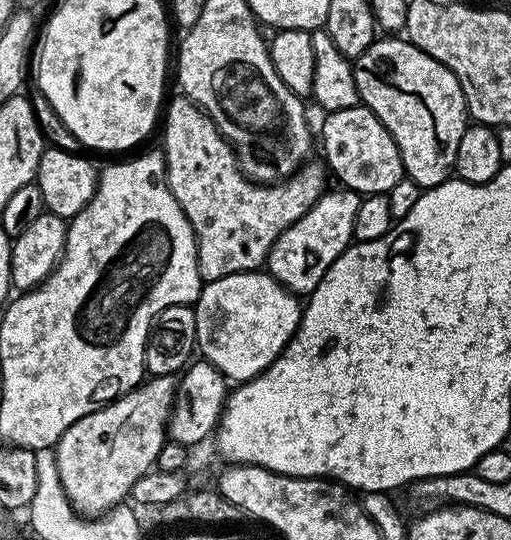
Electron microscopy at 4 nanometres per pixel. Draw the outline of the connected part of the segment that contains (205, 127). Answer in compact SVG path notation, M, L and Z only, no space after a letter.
M182 94L176 96L176 100L173 101L171 105L169 105L170 103L166 105L165 115L161 120L161 128L163 124L163 145L161 145L161 151L163 154L163 161L167 164L167 185L169 186L169 190L173 194L173 198L177 198L177 202L181 206L185 218L189 218L189 222L195 231L199 278L206 282L209 280L216 280L217 278L225 278L229 274L241 274L242 272L254 272L262 269L264 265L266 265L267 256L271 253L271 248L277 242L277 238L281 238L281 234L285 230L289 230L289 226L293 226L293 222L297 222L297 218L304 216L306 212L323 197L324 192L328 191L328 169L324 167L322 163L319 163L319 165L314 164L314 162L308 162L304 164L302 168L298 168L293 175L288 176L286 180L279 181L278 184L256 184L254 180L250 180L250 178L239 169L239 160L235 157L235 148L217 130L217 126L211 121L210 116L208 116L203 109L198 108L192 100L187 99L186 96Z

